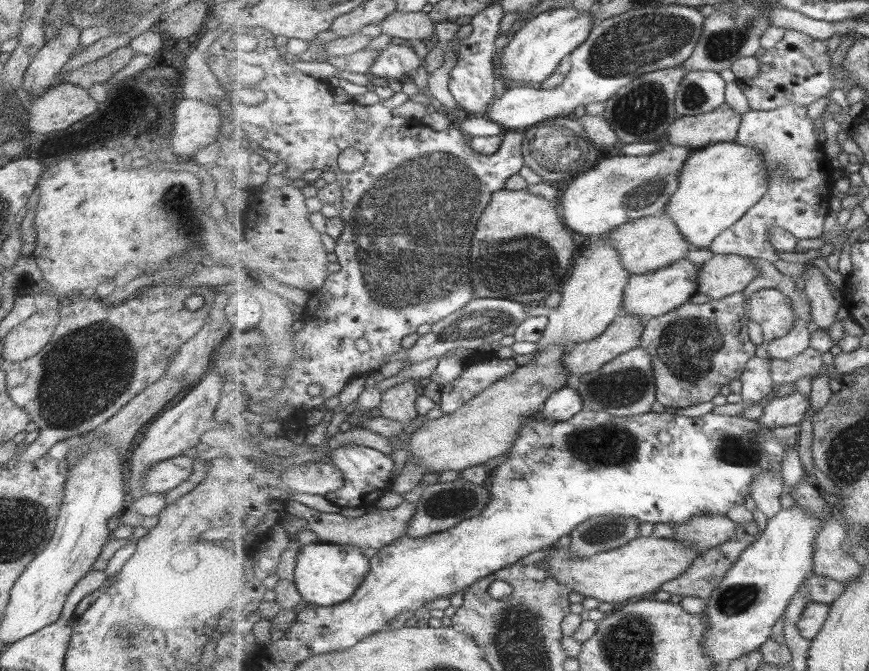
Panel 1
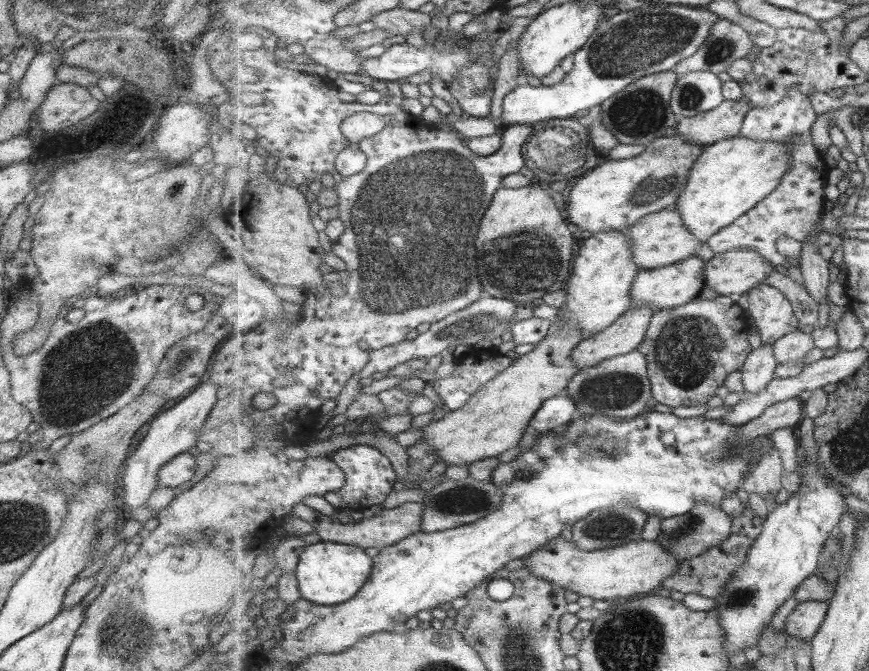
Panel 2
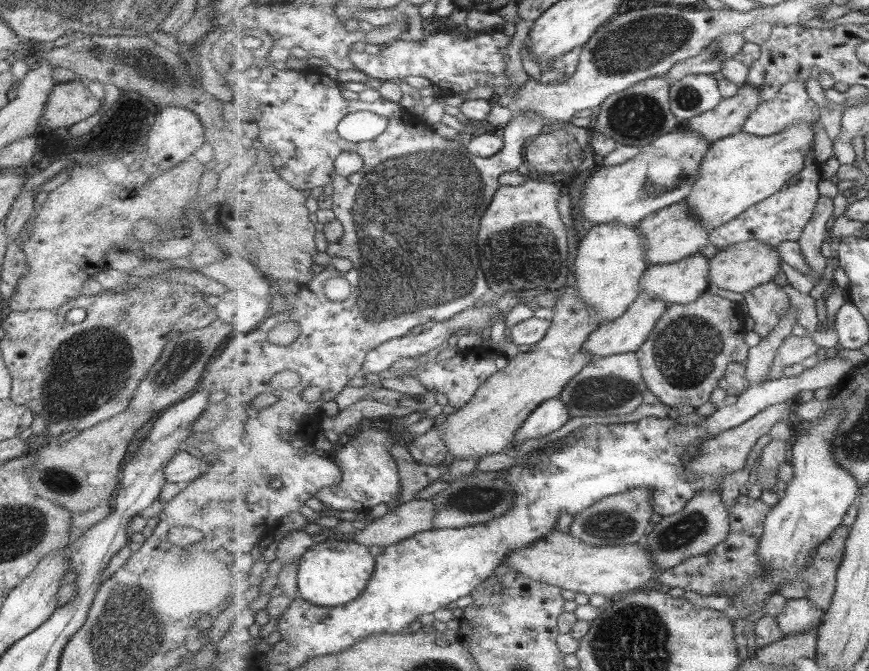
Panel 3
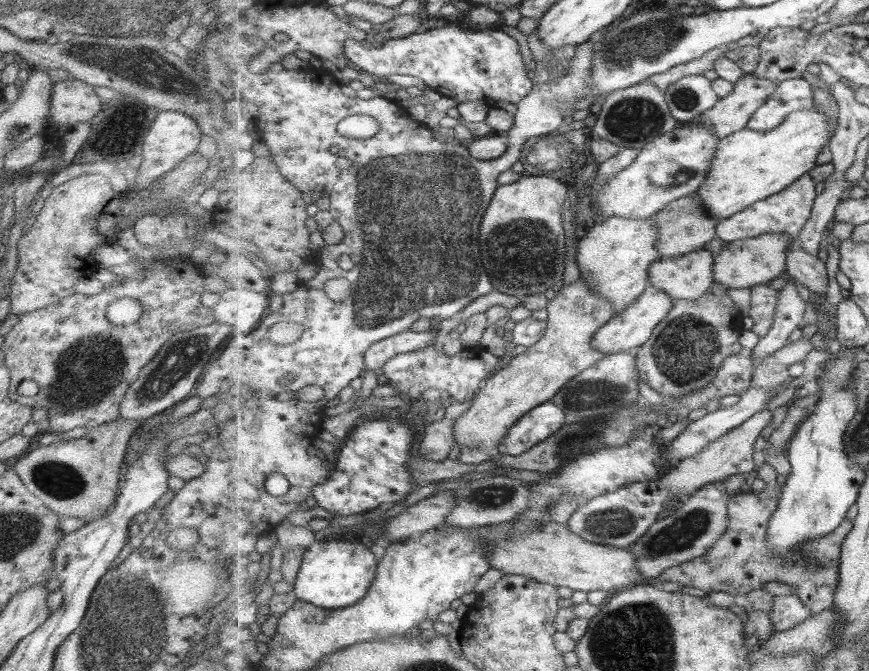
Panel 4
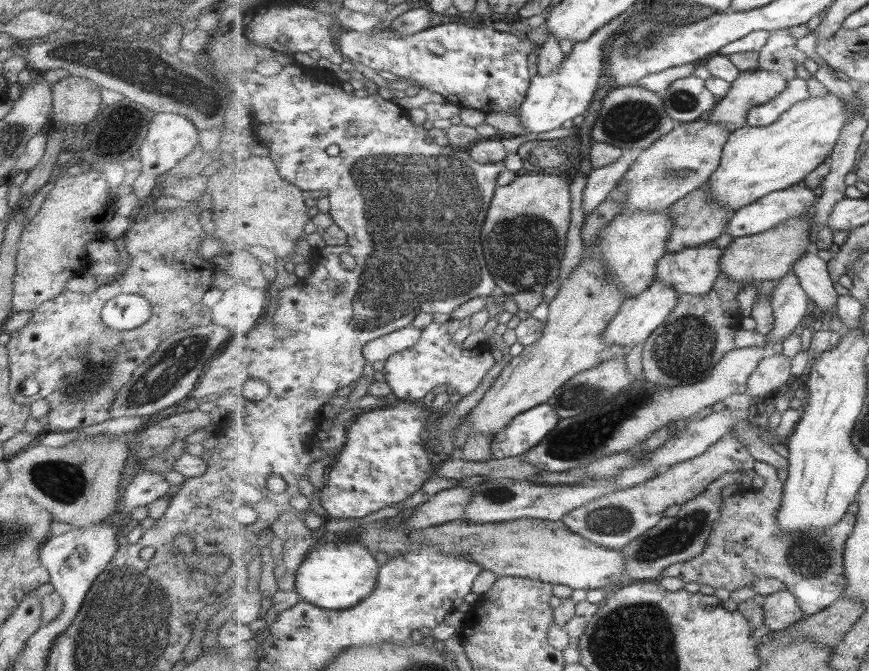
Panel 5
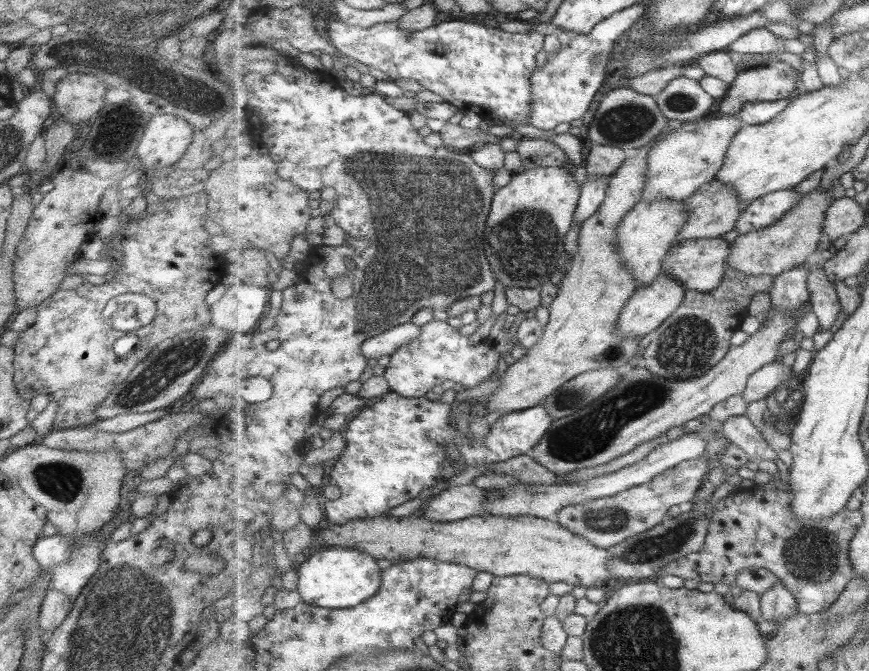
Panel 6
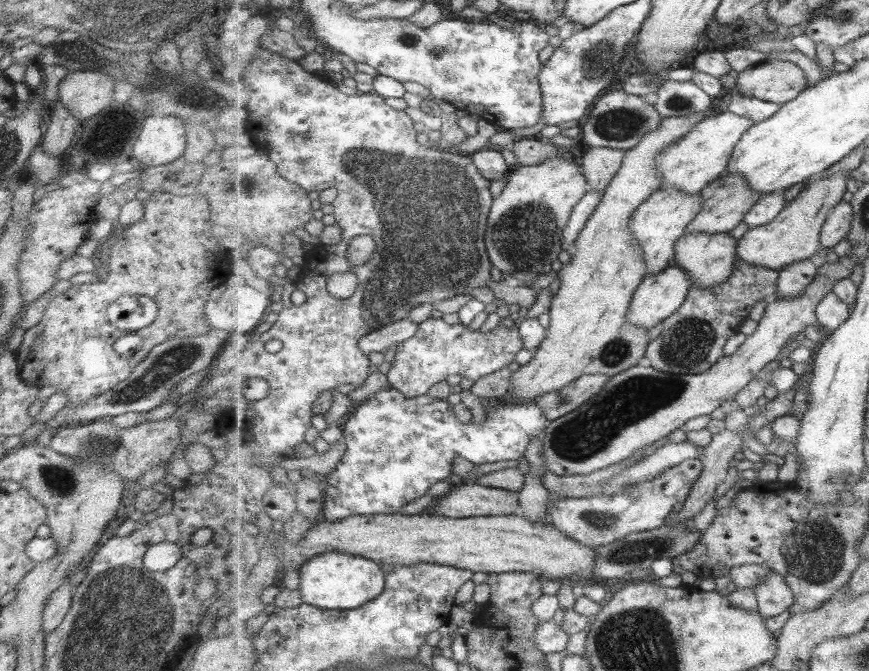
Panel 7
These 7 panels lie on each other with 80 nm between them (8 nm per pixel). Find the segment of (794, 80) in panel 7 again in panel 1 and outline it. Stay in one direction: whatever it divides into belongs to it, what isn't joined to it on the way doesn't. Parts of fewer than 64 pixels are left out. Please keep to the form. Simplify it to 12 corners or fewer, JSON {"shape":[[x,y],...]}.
{"shape":[[729,103],[679,117],[666,139],[699,150],[737,140],[742,115]]}

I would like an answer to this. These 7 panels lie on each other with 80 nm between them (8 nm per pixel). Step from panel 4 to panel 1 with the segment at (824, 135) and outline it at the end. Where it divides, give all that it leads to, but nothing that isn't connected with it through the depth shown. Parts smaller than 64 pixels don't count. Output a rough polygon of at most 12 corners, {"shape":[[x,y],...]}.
{"shape":[[753,147],[693,153],[666,212],[696,249],[772,188]]}

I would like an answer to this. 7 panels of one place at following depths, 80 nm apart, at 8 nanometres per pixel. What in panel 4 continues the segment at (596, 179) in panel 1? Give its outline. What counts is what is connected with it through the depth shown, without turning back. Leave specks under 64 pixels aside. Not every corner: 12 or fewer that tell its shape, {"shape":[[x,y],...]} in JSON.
{"shape":[[658,136],[592,199],[595,218],[651,219],[697,193],[722,138]]}

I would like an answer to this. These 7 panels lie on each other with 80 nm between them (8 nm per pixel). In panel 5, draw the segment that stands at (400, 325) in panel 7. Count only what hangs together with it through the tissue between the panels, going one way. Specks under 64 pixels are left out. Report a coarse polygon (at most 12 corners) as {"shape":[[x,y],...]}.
{"shape":[[409,325],[365,345],[369,363],[415,346],[422,331]]}

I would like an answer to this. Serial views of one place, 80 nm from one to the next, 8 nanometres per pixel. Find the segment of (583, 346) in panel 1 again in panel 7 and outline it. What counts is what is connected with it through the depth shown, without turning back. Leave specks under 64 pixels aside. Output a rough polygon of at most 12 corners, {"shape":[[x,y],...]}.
{"shape":[[676,266],[646,277],[630,321],[648,329],[682,308],[693,278]]}

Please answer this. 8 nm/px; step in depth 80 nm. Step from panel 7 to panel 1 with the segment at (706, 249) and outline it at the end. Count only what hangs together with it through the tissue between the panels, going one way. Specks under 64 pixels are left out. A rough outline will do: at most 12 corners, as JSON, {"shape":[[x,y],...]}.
{"shape":[[682,259],[632,276],[624,314],[649,320],[697,295],[701,268]]}

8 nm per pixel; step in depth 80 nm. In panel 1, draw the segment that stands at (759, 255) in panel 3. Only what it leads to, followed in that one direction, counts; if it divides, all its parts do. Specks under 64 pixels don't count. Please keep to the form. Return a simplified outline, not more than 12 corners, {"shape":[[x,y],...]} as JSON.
{"shape":[[715,255],[702,265],[697,294],[723,301],[759,270],[749,257]]}

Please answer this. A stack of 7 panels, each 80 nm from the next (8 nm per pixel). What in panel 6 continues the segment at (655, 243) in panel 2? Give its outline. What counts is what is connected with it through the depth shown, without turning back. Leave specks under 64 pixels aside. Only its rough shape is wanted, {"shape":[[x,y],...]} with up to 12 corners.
{"shape":[[715,178],[686,201],[679,244],[735,231],[744,207]]}

